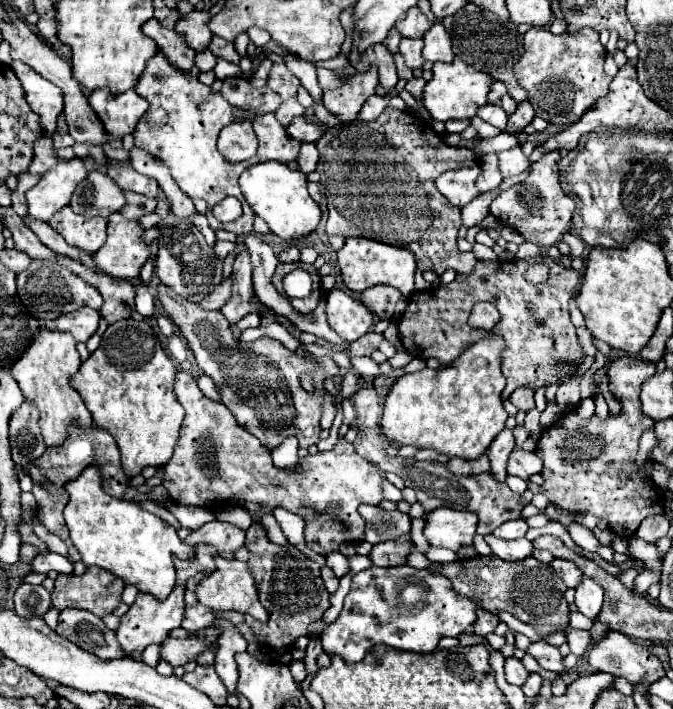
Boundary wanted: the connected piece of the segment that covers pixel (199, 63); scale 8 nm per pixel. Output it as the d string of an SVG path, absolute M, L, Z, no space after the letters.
M205 50L204 52L196 53L194 62L195 65L201 72L207 72L214 68L216 65L217 58L210 52L210 50Z

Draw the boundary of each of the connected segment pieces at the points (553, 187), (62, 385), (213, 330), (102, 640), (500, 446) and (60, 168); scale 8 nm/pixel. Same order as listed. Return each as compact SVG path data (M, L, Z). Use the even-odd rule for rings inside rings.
M556 150L544 154L536 164L532 164L532 170L522 184L500 192L490 206L490 214L496 220L512 226L524 240L538 246L554 246L556 242L560 242L562 236L570 230L570 218L576 210L574 200L560 186L558 160L560 152Z
M40 328L32 344L26 348L22 358L12 364L10 374L20 384L20 390L26 400L36 404L40 414L40 430L46 448L58 448L68 438L68 426L92 426L92 416L84 406L80 394L70 386L70 378L80 368L80 356L76 352L76 342L66 332L50 332L48 328Z
M160 284L158 286L158 298L160 298L160 302L162 302L162 306L164 306L164 310L166 310L166 314L168 314L168 318L180 328L180 332L182 332L182 336L188 340L188 346L192 348L192 352L194 352L194 356L196 356L196 364L200 366L200 370L206 374L206 376L210 376L212 380L214 380L214 386L218 388L218 392L220 392L220 398L222 398L222 404L234 414L234 418L238 420L238 424L242 426L242 428L246 428L250 434L254 434L268 450L274 450L284 438L288 438L288 436L296 436L298 438L298 442L300 442L300 446L302 448L308 448L310 444L316 444L318 440L320 440L320 412L322 412L322 398L320 398L320 392L324 390L324 378L326 378L326 374L324 374L324 370L320 368L320 364L316 362L316 360L312 360L310 356L306 356L306 358L298 358L296 356L296 352L292 352L292 350L288 350L282 342L278 342L278 340L274 340L274 338L258 338L258 340L254 340L254 342L250 342L250 344L244 344L244 342L240 342L238 338L234 338L234 332L232 332L232 328L230 328L230 324L224 320L224 316L222 316L222 312L220 310L214 310L214 312L206 312L206 310L202 310L202 308L196 308L196 304L192 304L192 302L186 302L182 296L176 296L176 292L172 292L172 288L168 288L168 286L164 286L164 284ZM302 372L308 372L310 376L312 376L312 380L314 380L314 386L316 386L316 390L320 390L320 392L314 392L314 394L310 394L310 392L306 392L302 386L300 386L300 374Z
M74 608L62 610L56 632L72 640L76 646L84 648L86 652L94 652L104 660L124 656L114 630L106 628L102 618L94 616L92 612L74 610Z
M504 428L496 440L490 444L488 448L488 458L490 458L490 472L492 476L496 476L496 480L504 482L506 480L506 462L508 462L508 456L514 448L514 436L508 428Z
M72 158L56 164L40 176L40 182L26 192L28 198L28 216L48 220L54 212L70 204L74 188L88 176L88 170L82 158Z

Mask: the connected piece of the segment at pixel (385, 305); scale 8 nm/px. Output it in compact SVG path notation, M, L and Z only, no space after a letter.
M376 286L368 288L364 294L358 296L358 300L368 306L370 312L374 312L380 320L390 320L394 316L396 304L402 298L402 294L392 286Z

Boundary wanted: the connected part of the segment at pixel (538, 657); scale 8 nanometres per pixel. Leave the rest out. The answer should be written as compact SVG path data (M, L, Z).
M538 640L538 642L532 642L526 650L544 670L554 670L558 674L564 672L564 664L562 664L562 656L558 652L556 646L550 646L548 642L544 640Z

